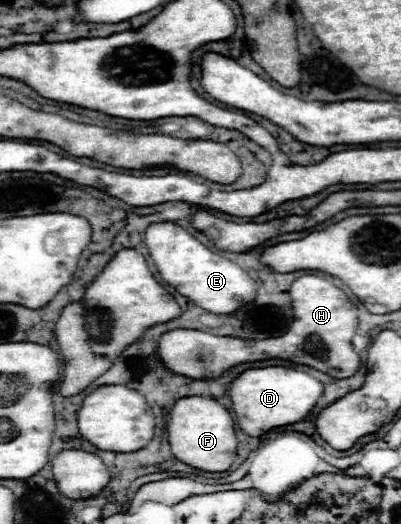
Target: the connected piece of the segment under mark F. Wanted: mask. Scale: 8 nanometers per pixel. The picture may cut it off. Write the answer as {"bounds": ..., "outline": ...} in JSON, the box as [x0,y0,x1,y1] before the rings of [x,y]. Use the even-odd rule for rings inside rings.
{"bounds":[167,397,237,471],"outline":[[[183,397],[175,401],[169,423],[167,423],[167,435],[173,455],[201,471],[227,471],[235,459],[237,449],[237,437],[233,429],[233,419],[229,411],[209,397]]]}

